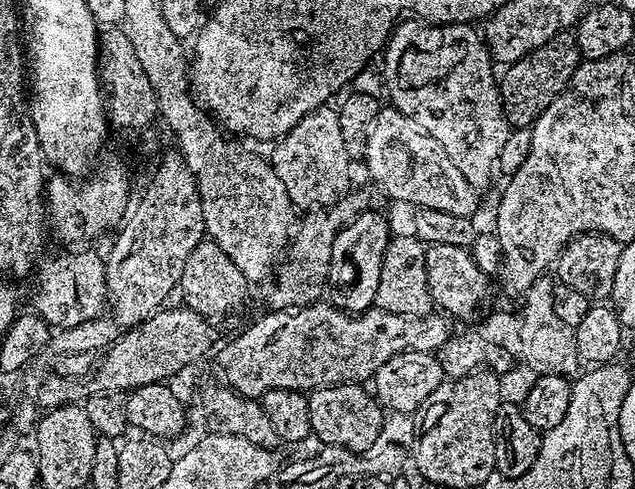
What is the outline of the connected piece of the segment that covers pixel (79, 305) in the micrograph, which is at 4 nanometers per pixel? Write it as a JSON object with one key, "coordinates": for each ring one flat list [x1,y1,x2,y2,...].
{"coordinates":[[64,253,48,261,36,277,35,312,50,327,75,331,80,323,99,318,106,309,107,271,105,258,96,253]]}

